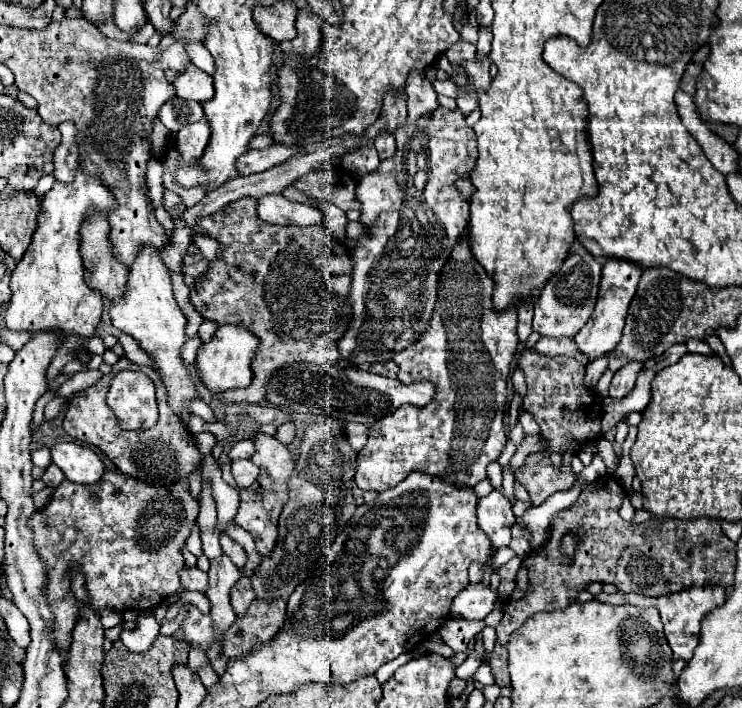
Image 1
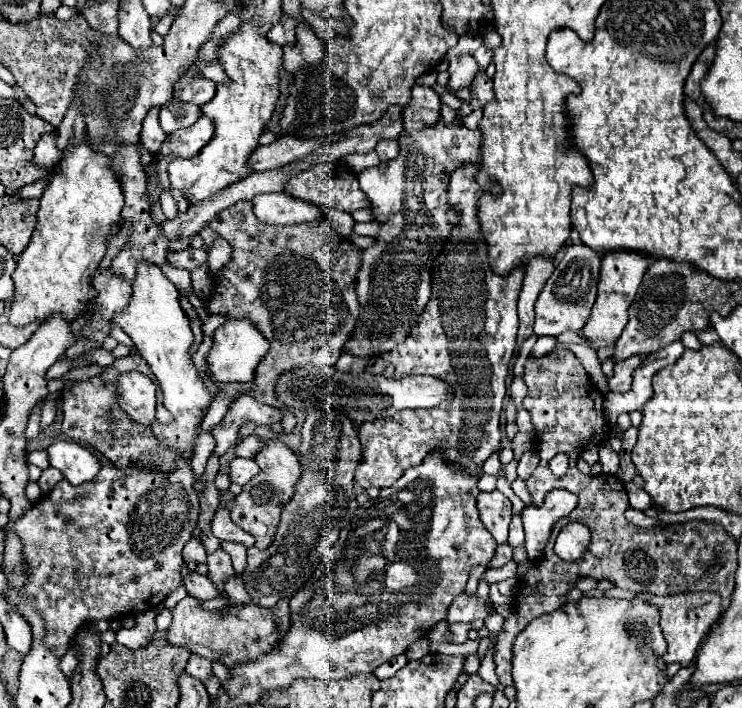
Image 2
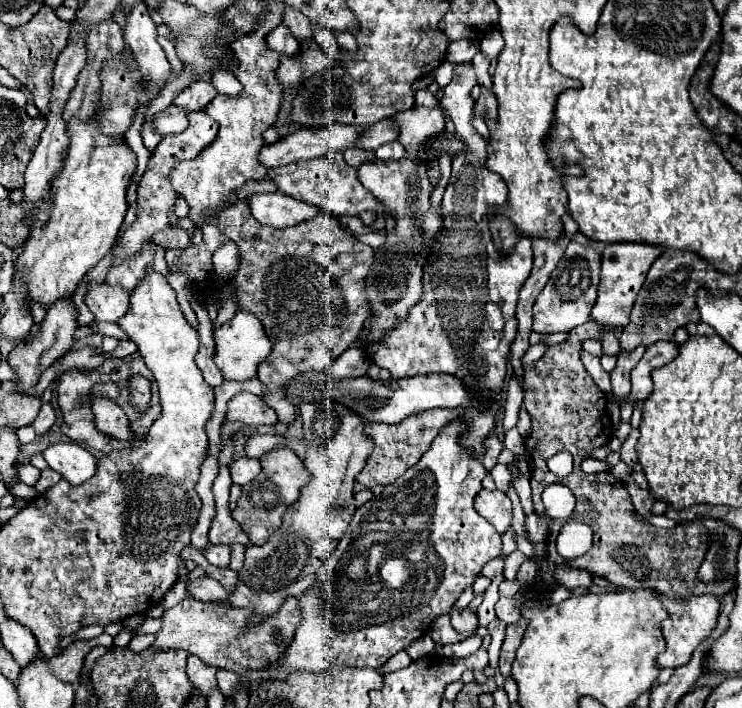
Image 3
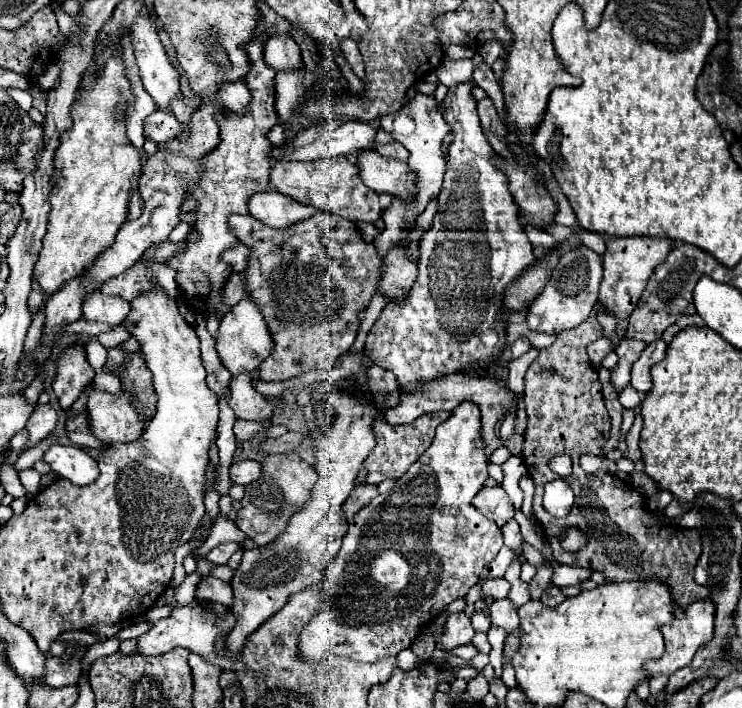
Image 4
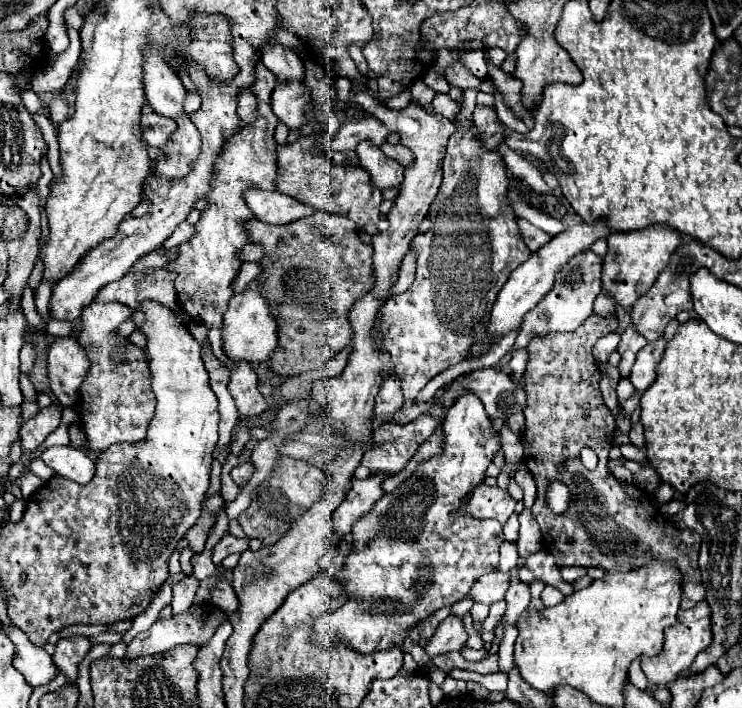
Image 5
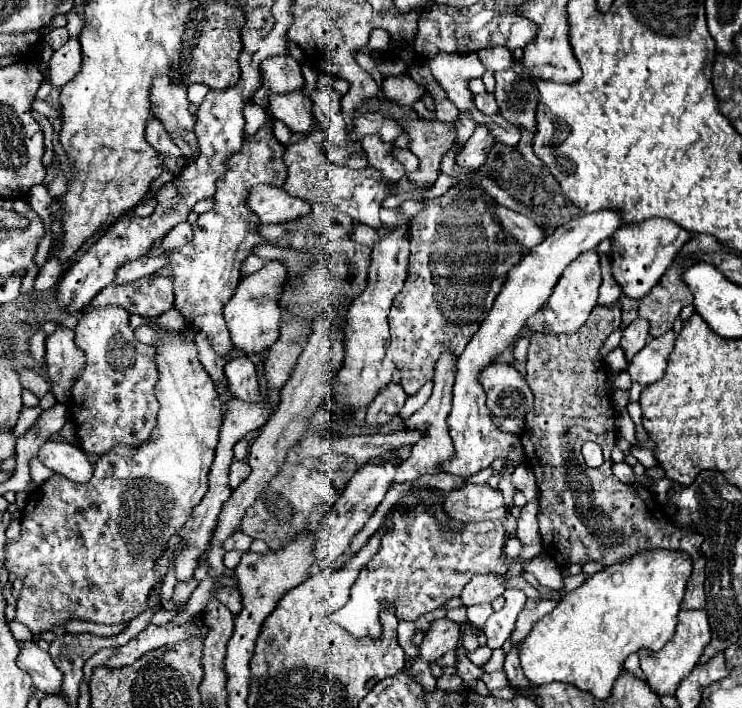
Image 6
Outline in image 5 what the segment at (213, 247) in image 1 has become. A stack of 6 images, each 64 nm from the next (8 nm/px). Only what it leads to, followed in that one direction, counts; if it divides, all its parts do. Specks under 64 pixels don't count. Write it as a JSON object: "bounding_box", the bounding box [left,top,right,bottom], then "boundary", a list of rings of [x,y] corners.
{"bounding_box":[238,244,264,262],"boundary":[[[246,244],[242,246],[242,250],[238,252],[238,258],[240,262],[258,262],[264,257],[264,250],[260,246],[254,246],[254,244]]]}

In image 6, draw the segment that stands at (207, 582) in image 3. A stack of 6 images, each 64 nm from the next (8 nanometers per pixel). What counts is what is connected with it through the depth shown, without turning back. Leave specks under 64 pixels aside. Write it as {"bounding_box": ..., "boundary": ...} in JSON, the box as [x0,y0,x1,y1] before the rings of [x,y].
{"bounding_box":[216,586,242,616],"boundary":[[[222,586],[218,592],[216,592],[216,598],[218,602],[222,602],[234,616],[242,610],[242,596],[236,588],[232,586]]]}

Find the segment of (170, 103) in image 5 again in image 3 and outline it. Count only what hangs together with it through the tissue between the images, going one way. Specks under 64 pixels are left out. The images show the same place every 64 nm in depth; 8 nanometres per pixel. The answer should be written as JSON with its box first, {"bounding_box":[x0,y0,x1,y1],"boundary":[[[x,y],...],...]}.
{"bounding_box":[124,2,172,86],"boundary":[[[136,2],[126,14],[124,42],[134,52],[138,66],[148,84],[164,86],[172,80],[172,68],[162,46],[156,42],[156,26],[144,2]]]}

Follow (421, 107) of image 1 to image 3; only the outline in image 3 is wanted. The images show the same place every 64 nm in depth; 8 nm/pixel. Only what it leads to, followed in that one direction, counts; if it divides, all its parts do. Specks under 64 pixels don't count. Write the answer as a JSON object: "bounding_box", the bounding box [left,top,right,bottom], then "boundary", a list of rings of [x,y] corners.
{"bounding_box":[394,90,444,152],"boundary":[[[416,90],[414,106],[410,110],[398,112],[394,124],[400,128],[400,142],[406,150],[418,152],[432,134],[444,130],[444,116],[440,100],[430,90]]]}

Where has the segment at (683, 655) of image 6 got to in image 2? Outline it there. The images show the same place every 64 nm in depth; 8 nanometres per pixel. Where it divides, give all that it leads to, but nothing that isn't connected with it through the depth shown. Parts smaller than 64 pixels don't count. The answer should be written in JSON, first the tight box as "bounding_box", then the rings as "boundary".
{"bounding_box":[606,588,722,666],"boundary":[[[612,588],[606,592],[612,598],[626,598],[626,600],[634,600],[634,598],[642,598],[644,602],[650,602],[654,606],[658,606],[660,616],[662,616],[662,630],[664,630],[664,638],[668,642],[668,652],[664,654],[666,664],[672,662],[680,662],[684,666],[688,666],[692,662],[692,658],[696,656],[698,646],[702,644],[704,636],[708,634],[710,626],[718,620],[720,612],[722,612],[722,598],[714,592],[682,592],[682,594],[674,594],[674,596],[640,596],[640,594],[632,594],[628,590],[620,590],[620,588]]]}

